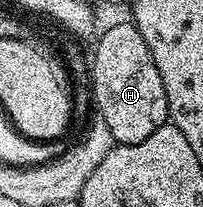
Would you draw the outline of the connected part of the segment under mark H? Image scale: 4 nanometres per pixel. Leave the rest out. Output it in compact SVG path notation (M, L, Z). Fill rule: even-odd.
M128 20L113 25L97 41L97 50L91 53L91 101L95 106L96 116L111 130L114 142L119 145L143 143L161 125L169 121L169 104L163 79L159 79L159 67L151 59L143 35L139 35L137 26Z

